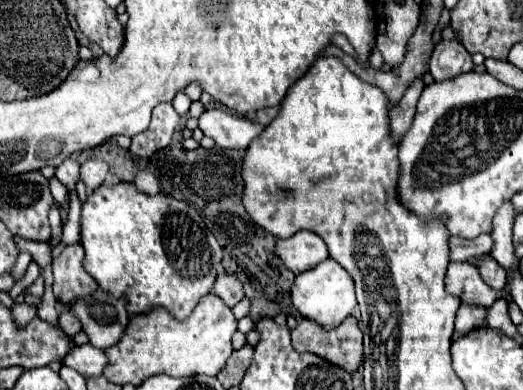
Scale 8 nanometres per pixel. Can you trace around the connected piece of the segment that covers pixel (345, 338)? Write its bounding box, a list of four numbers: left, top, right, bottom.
[292,317,364,373]

